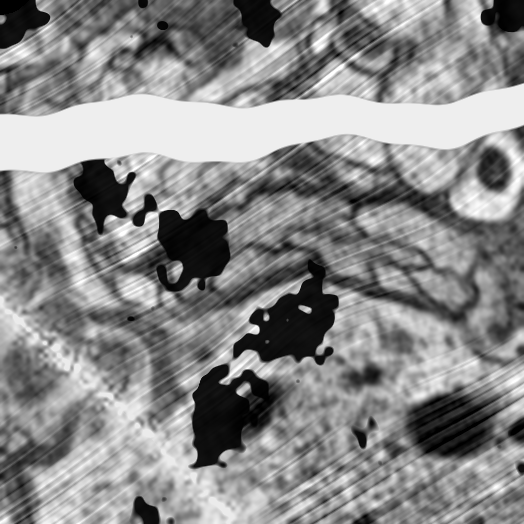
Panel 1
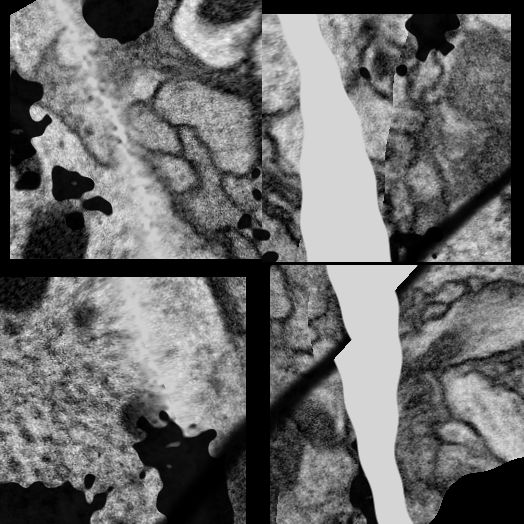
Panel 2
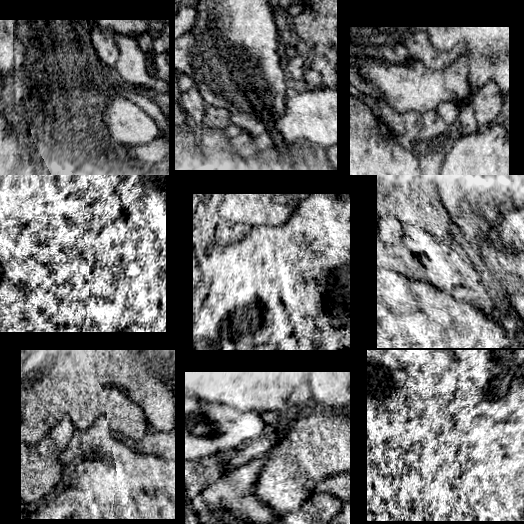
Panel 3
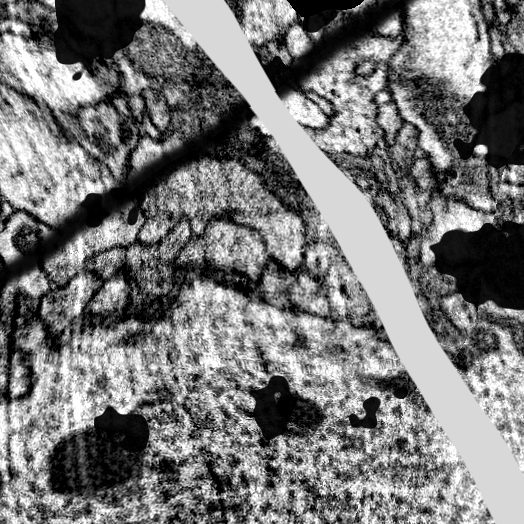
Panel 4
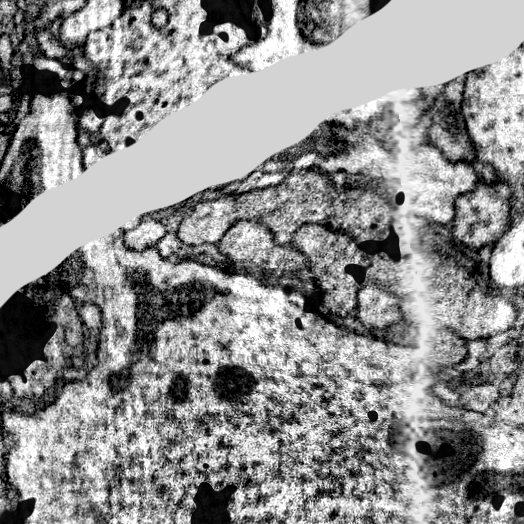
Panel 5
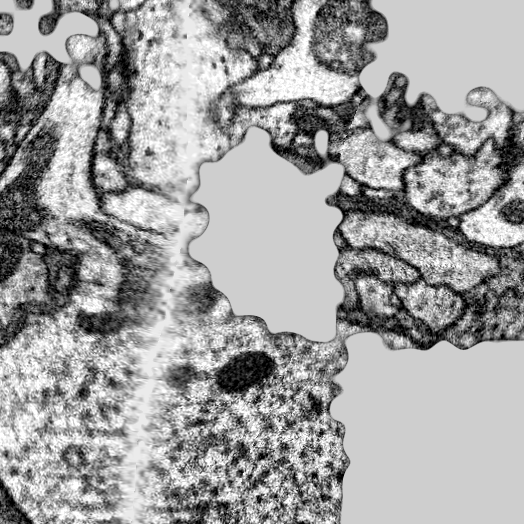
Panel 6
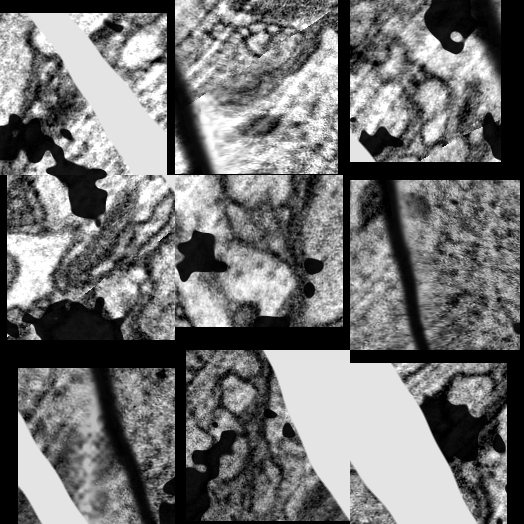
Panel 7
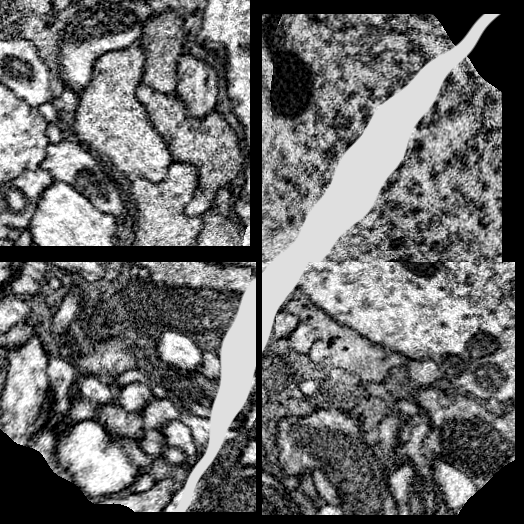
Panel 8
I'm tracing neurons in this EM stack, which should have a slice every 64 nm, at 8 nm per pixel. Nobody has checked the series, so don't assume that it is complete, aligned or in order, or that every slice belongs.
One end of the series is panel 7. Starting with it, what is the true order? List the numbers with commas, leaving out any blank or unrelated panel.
7, 5, 6, 1, 2, 4, 3, 8

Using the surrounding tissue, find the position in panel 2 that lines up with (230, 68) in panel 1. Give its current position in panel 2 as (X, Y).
(475, 179)

